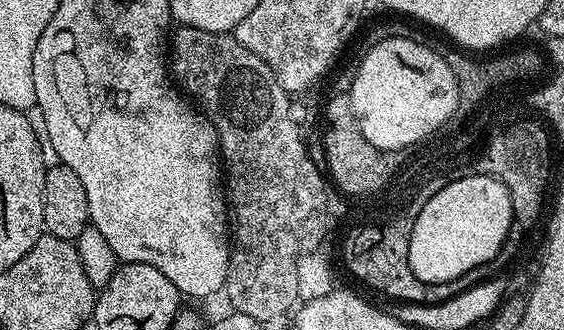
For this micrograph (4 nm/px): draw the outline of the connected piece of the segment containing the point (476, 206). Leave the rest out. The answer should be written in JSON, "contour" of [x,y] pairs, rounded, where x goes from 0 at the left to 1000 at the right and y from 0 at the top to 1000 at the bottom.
{"contour":[[[835,530],[796,555],[746,633],[723,730],[723,803],[750,855],[803,852],[881,779],[908,670],[902,573],[874,533]]]}

